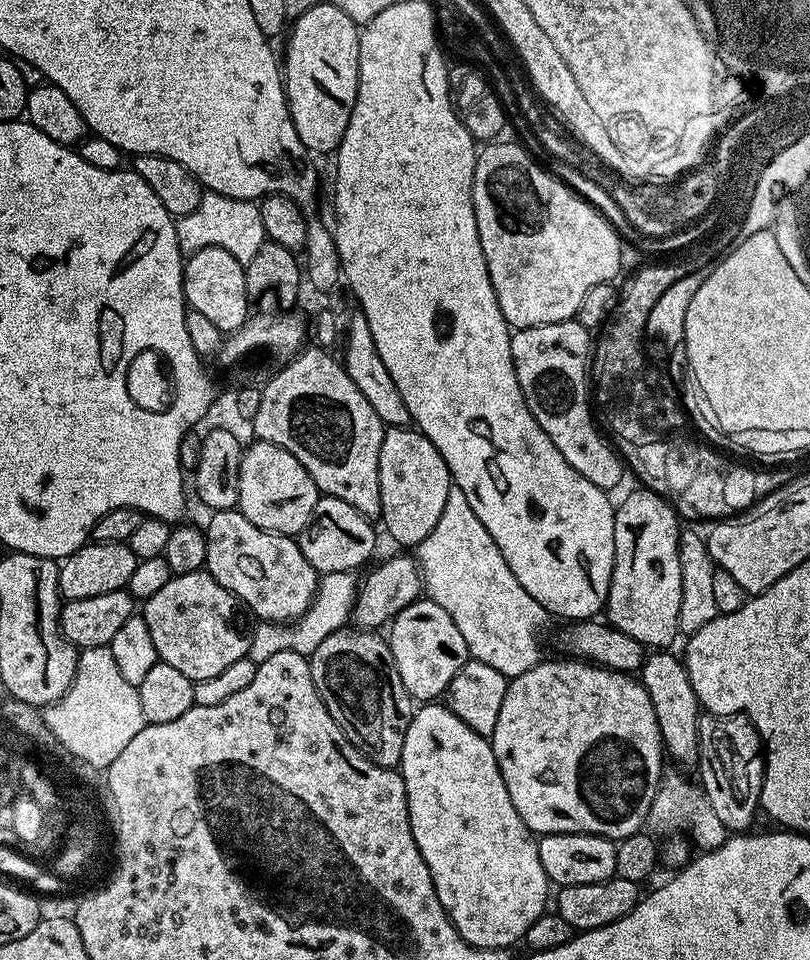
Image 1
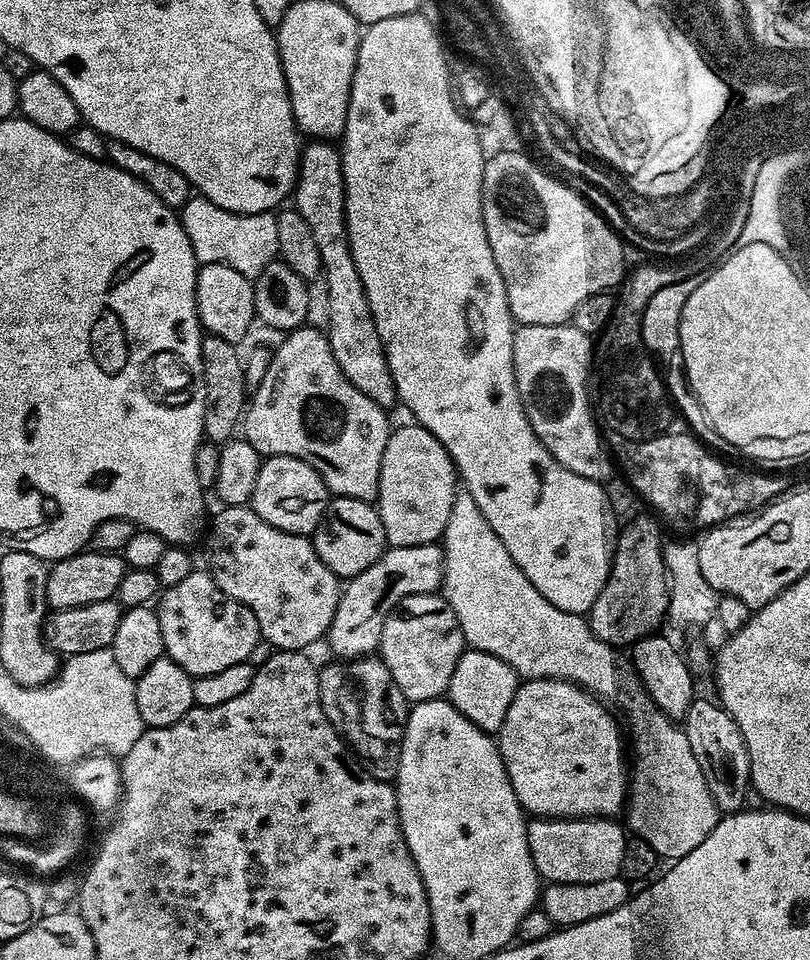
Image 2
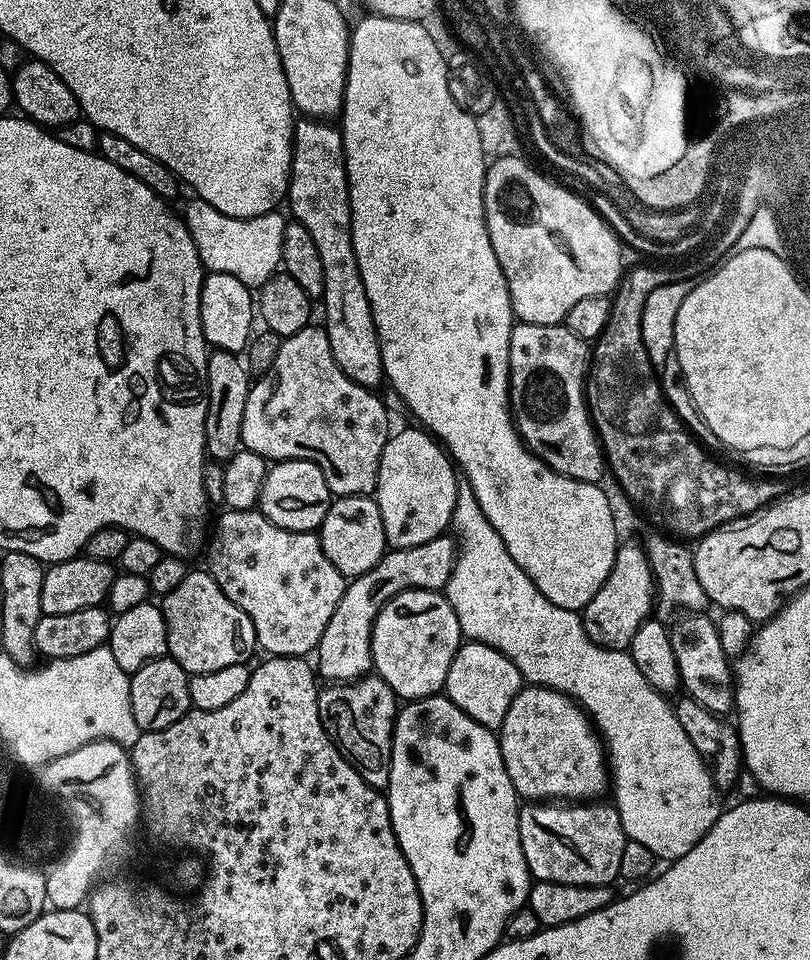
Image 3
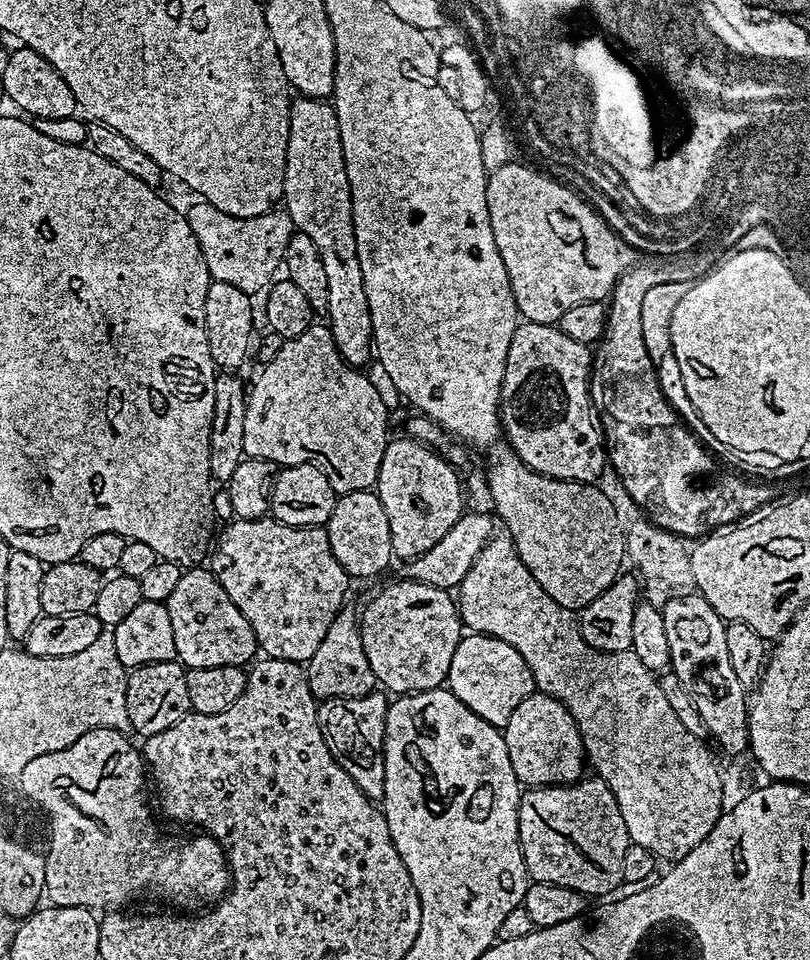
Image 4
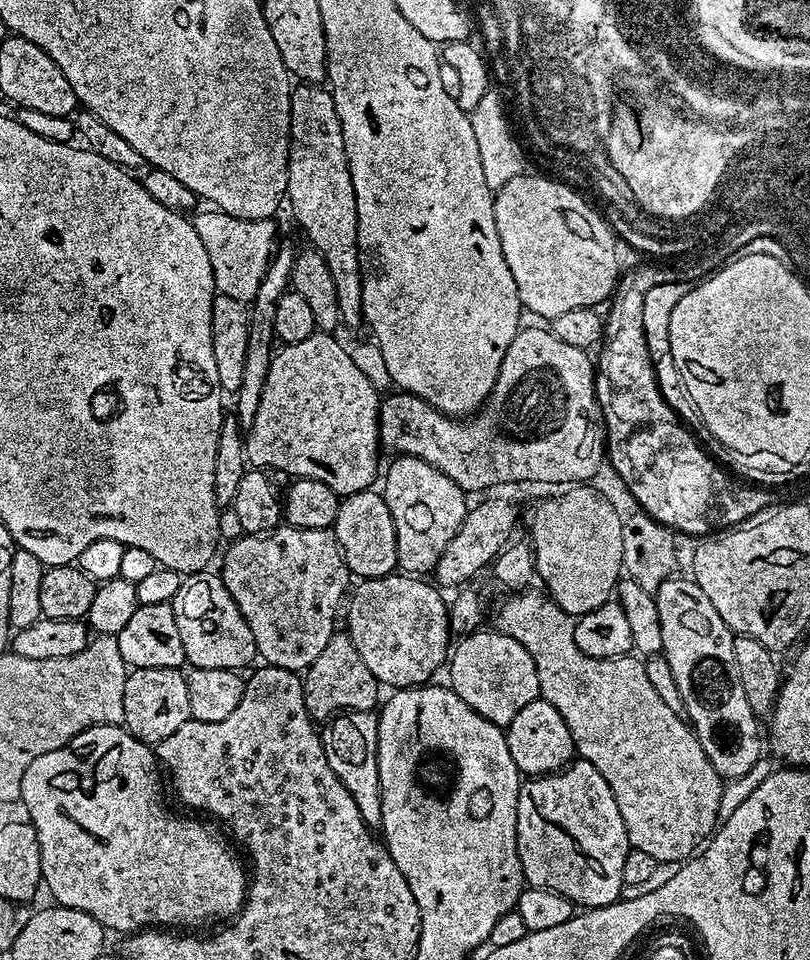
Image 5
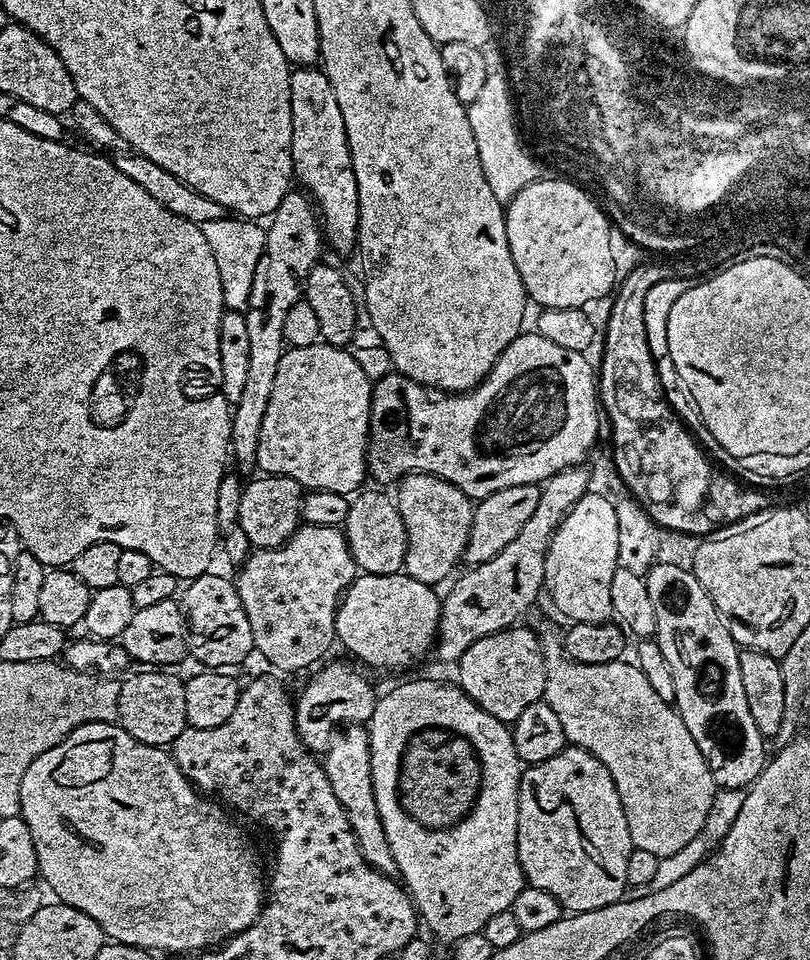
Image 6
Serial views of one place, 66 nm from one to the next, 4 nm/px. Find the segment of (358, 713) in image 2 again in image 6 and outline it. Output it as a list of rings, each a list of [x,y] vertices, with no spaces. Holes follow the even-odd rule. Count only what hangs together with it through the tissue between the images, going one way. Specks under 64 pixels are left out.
[[[364,724],[347,725],[335,737],[334,742],[328,745],[327,752],[323,753],[322,763],[326,778],[330,778],[330,786],[334,786],[338,802],[342,802],[342,810],[346,810],[356,845],[362,850],[362,858],[366,858],[366,862],[380,872],[395,873],[394,854],[382,826],[382,814],[378,814],[378,802],[374,802],[374,778],[370,770],[370,738],[367,727]]]

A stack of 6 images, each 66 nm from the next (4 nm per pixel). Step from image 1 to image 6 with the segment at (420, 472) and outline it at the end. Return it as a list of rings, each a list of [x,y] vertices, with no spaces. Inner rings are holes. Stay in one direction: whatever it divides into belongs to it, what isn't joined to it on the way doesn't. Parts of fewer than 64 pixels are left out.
[[[429,472],[401,476],[395,488],[396,509],[402,514],[408,539],[402,571],[405,576],[418,578],[418,582],[440,586],[444,579],[447,581],[457,571],[456,560],[458,564],[470,534],[473,501],[462,494],[458,486]]]

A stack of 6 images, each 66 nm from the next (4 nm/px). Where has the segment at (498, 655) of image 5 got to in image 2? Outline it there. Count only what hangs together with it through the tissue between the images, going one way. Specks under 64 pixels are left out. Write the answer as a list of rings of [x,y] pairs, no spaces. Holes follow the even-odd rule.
[[[467,649],[458,660],[446,693],[449,703],[480,729],[497,733],[505,720],[506,710],[520,685],[520,678],[508,663],[484,651]]]

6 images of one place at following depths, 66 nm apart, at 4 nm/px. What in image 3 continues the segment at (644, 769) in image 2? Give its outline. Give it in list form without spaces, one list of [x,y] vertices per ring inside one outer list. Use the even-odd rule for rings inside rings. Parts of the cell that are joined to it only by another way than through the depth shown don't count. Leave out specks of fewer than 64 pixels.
[[[463,478],[456,482],[450,528],[458,541],[458,551],[454,570],[448,579],[446,595],[458,618],[461,633],[469,641],[484,643],[512,659],[529,685],[561,692],[588,713],[592,727],[600,733],[606,749],[606,763],[610,769],[610,796],[613,796],[611,799],[614,807],[622,818],[622,830],[627,839],[642,842],[642,846],[647,846],[664,862],[677,860],[679,856],[689,852],[720,817],[721,793],[712,781],[708,767],[698,754],[694,742],[686,738],[686,730],[682,730],[682,722],[678,722],[675,707],[664,701],[667,700],[665,693],[654,690],[654,686],[650,686],[650,682],[642,678],[642,670],[634,666],[634,658],[627,650],[598,646],[586,634],[579,611],[554,606],[554,602],[550,602],[550,598],[546,598],[546,594],[542,594],[534,586],[522,566],[518,566],[518,562],[510,558],[506,542],[498,538],[498,530],[490,526],[486,514],[482,514],[482,506],[478,506],[478,498],[474,498],[470,482]]]

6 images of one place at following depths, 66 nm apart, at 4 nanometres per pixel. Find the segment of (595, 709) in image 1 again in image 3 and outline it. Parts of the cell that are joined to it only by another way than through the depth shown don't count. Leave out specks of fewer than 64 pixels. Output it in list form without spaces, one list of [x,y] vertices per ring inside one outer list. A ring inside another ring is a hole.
[[[535,686],[522,687],[506,711],[505,720],[498,729],[498,739],[506,774],[510,774],[517,797],[525,801],[592,802],[609,791],[610,769],[600,733],[592,727],[588,713],[561,692]]]

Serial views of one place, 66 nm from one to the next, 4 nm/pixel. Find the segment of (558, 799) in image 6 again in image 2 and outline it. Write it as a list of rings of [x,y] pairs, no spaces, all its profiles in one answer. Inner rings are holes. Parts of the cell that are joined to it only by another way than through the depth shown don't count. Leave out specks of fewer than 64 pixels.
[[[598,816],[529,819],[528,845],[536,873],[553,884],[606,882],[606,878],[620,876],[626,832],[616,823]]]

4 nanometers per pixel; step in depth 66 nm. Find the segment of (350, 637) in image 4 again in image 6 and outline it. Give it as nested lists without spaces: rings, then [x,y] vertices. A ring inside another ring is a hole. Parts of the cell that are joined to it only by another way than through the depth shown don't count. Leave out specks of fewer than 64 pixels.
[[[344,659],[345,661],[331,660],[321,663],[311,673],[313,676],[305,682],[300,696],[298,692],[294,700],[296,729],[302,738],[302,742],[313,754],[327,752],[328,745],[333,743],[341,726],[364,724],[371,720],[378,699],[378,692],[372,689],[371,682],[359,672],[361,669],[355,663],[349,662],[347,659]]]

